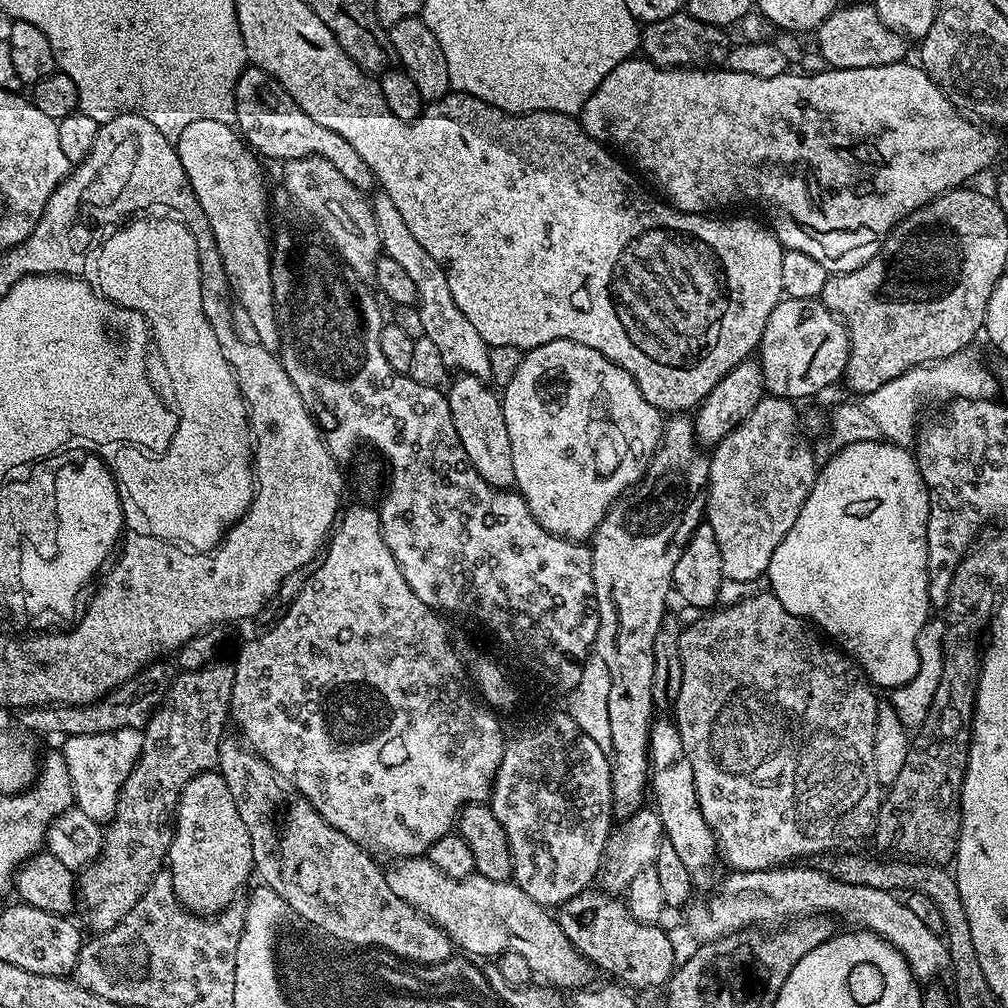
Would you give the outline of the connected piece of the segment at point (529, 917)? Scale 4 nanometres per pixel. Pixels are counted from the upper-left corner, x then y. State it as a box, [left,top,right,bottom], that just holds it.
[384,858,594,990]

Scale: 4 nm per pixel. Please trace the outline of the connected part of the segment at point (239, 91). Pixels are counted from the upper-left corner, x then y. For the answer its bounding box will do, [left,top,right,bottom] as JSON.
[236,66,376,194]

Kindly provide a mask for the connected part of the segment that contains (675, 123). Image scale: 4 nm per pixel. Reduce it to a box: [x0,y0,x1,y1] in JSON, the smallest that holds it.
[578,58,1000,274]

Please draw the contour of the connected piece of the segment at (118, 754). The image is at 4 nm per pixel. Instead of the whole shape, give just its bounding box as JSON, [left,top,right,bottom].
[62,728,143,826]

